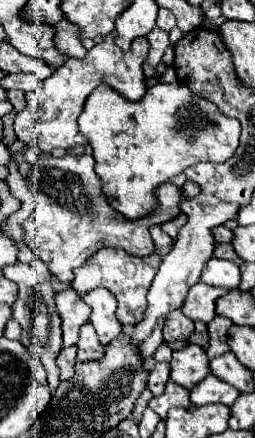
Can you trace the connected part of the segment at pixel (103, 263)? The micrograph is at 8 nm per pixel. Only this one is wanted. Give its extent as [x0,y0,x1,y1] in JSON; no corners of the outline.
[71,233,173,325]

